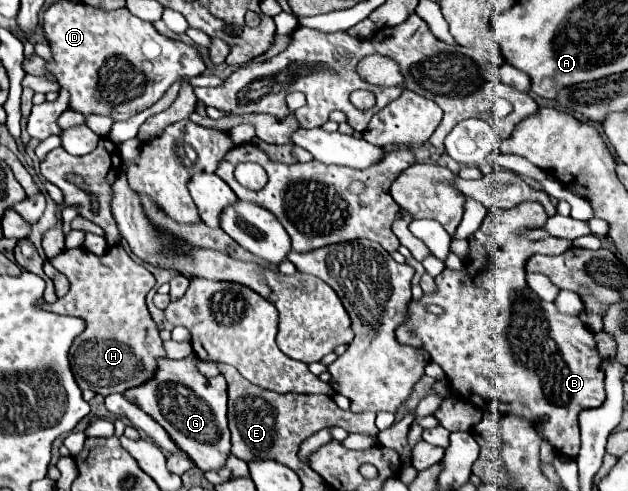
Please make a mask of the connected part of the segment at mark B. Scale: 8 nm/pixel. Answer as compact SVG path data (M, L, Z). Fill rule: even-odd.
M522 202L508 210L492 208L480 230L468 238L472 258L466 262L466 268L462 272L444 268L444 272L436 278L436 290L410 304L410 318L398 326L396 338L400 344L424 348L432 360L442 366L450 390L458 394L458 398L468 400L478 410L498 410L504 416L518 416L526 418L534 426L538 424L544 440L558 454L576 458L580 450L578 412L604 404L604 370L594 332L588 330L578 316L560 314L552 302L540 300L526 286L524 264L532 254L562 254L572 246L572 242L564 238L542 238L530 242L530 238L522 234L522 230L542 228L546 220L548 214L538 202ZM428 304L438 304L444 312L440 316L430 314L426 312Z

